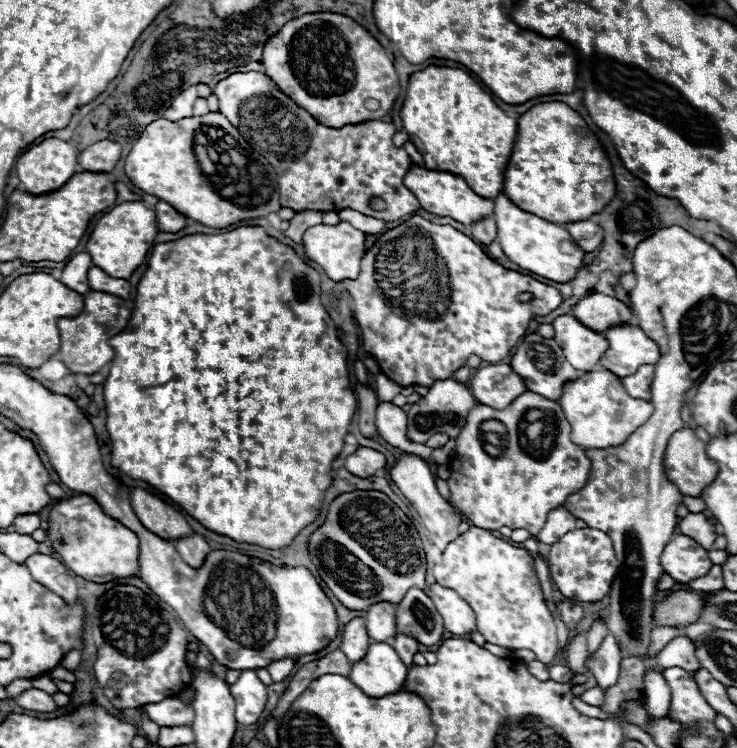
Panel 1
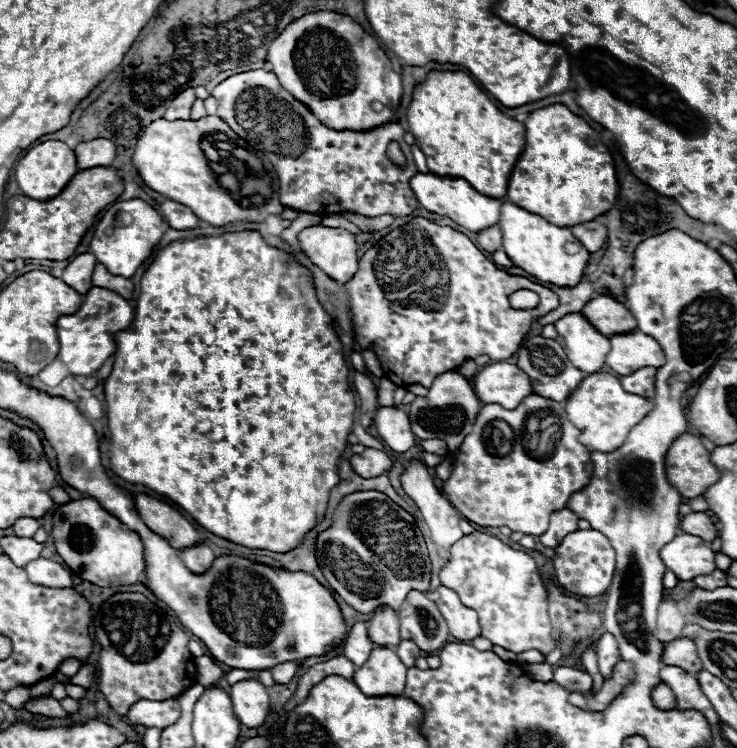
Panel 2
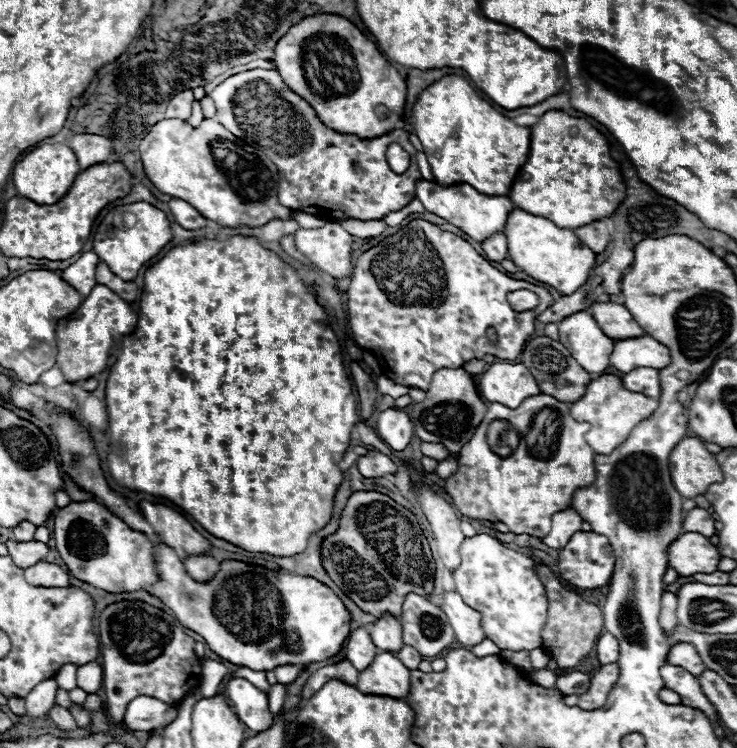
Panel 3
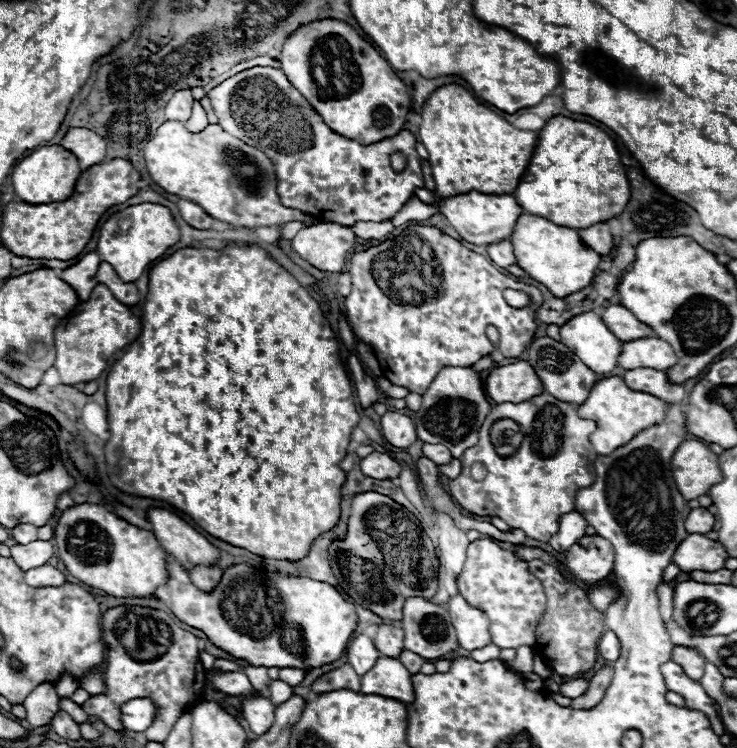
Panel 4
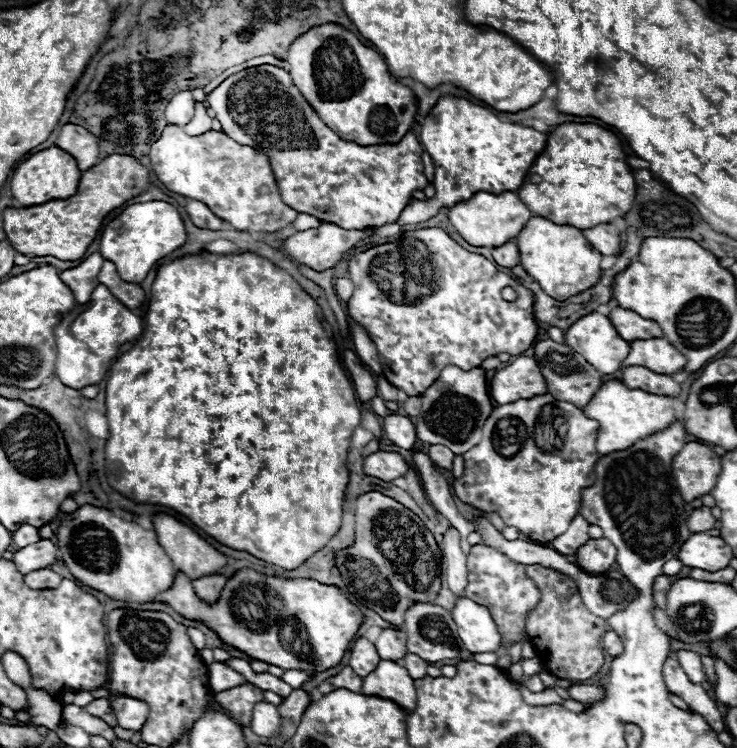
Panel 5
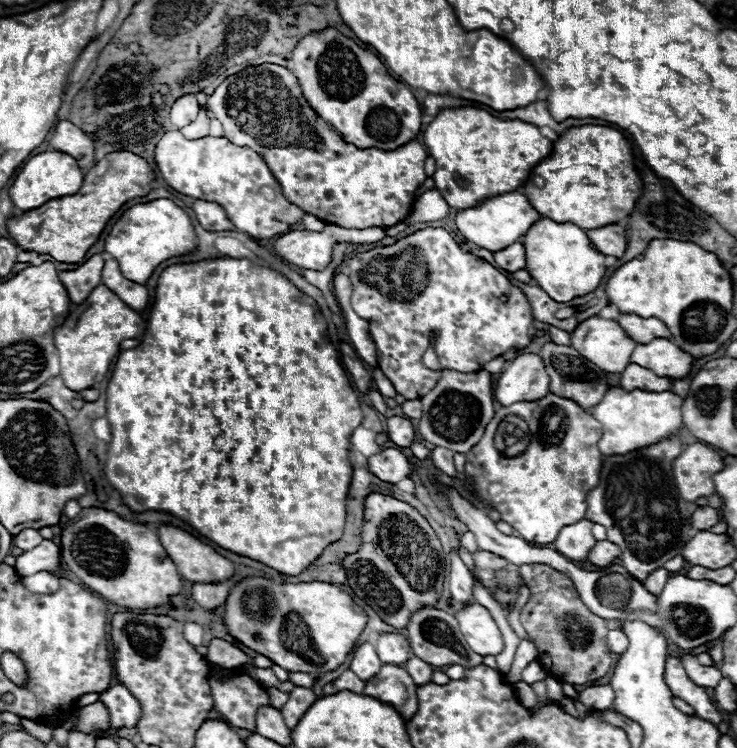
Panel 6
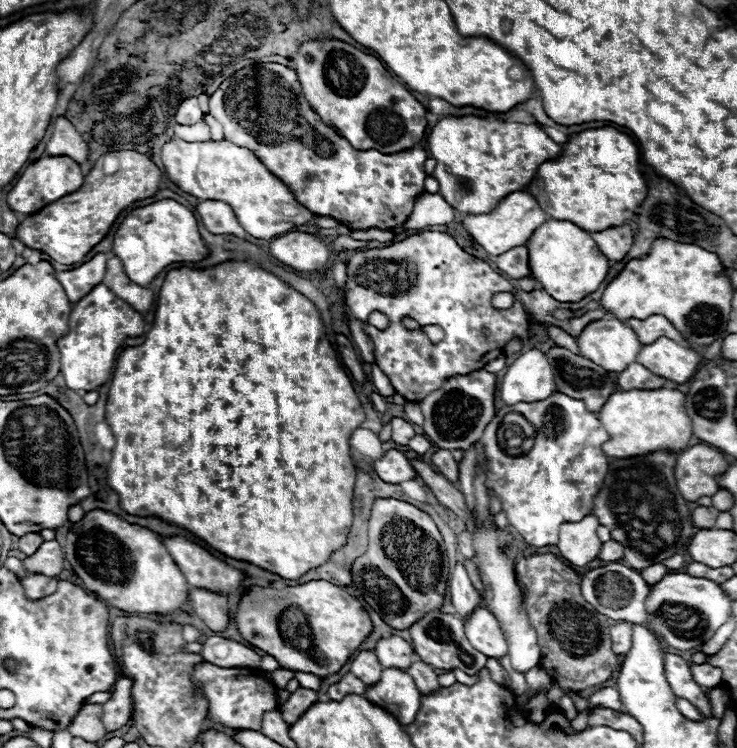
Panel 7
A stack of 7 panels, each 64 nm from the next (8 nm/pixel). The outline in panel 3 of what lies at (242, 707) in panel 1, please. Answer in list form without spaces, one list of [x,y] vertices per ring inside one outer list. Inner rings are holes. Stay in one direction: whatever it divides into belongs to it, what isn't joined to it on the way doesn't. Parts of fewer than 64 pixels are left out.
[[[230,678],[226,694],[232,700],[234,712],[242,724],[254,732],[264,732],[272,726],[272,712],[268,710],[268,694],[258,690],[244,678]]]

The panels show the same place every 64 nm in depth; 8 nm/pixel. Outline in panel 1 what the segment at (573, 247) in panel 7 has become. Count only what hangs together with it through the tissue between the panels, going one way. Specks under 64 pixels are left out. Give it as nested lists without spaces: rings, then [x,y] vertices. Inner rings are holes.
[[[502,192],[494,198],[494,220],[496,220],[496,228],[498,228],[498,242],[500,242],[506,258],[512,260],[514,264],[518,264],[520,268],[540,274],[554,282],[568,282],[580,270],[584,250],[580,250],[576,246],[576,242],[572,240],[572,236],[568,234],[566,228],[520,210]]]

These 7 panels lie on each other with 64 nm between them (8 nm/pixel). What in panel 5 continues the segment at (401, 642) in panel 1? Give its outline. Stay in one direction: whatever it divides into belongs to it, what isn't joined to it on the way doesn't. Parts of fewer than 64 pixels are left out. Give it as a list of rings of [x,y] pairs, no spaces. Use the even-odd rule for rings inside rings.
[[[406,654],[406,656],[400,660],[400,664],[404,664],[404,668],[408,668],[408,672],[410,672],[410,676],[412,676],[414,680],[426,676],[426,666],[428,666],[428,662],[422,660],[422,658],[416,656],[416,654]]]

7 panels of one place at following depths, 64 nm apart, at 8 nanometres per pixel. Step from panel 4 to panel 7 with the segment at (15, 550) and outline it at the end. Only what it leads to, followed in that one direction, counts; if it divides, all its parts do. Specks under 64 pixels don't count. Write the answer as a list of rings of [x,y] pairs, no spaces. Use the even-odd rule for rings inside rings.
[[[46,540],[32,556],[22,560],[22,566],[36,574],[44,572],[46,576],[58,576],[64,570],[64,554],[56,540]]]

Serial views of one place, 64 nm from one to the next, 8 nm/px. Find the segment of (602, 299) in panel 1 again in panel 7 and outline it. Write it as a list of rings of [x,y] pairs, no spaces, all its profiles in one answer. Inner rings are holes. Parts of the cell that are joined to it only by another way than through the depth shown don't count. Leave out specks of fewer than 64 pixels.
[[[650,316],[646,320],[638,320],[638,318],[630,318],[624,322],[626,326],[630,326],[634,330],[634,334],[638,336],[638,340],[642,344],[650,344],[652,340],[666,336],[678,344],[684,342],[684,338],[680,336],[680,332],[676,332],[676,328],[664,318],[664,316]]]

